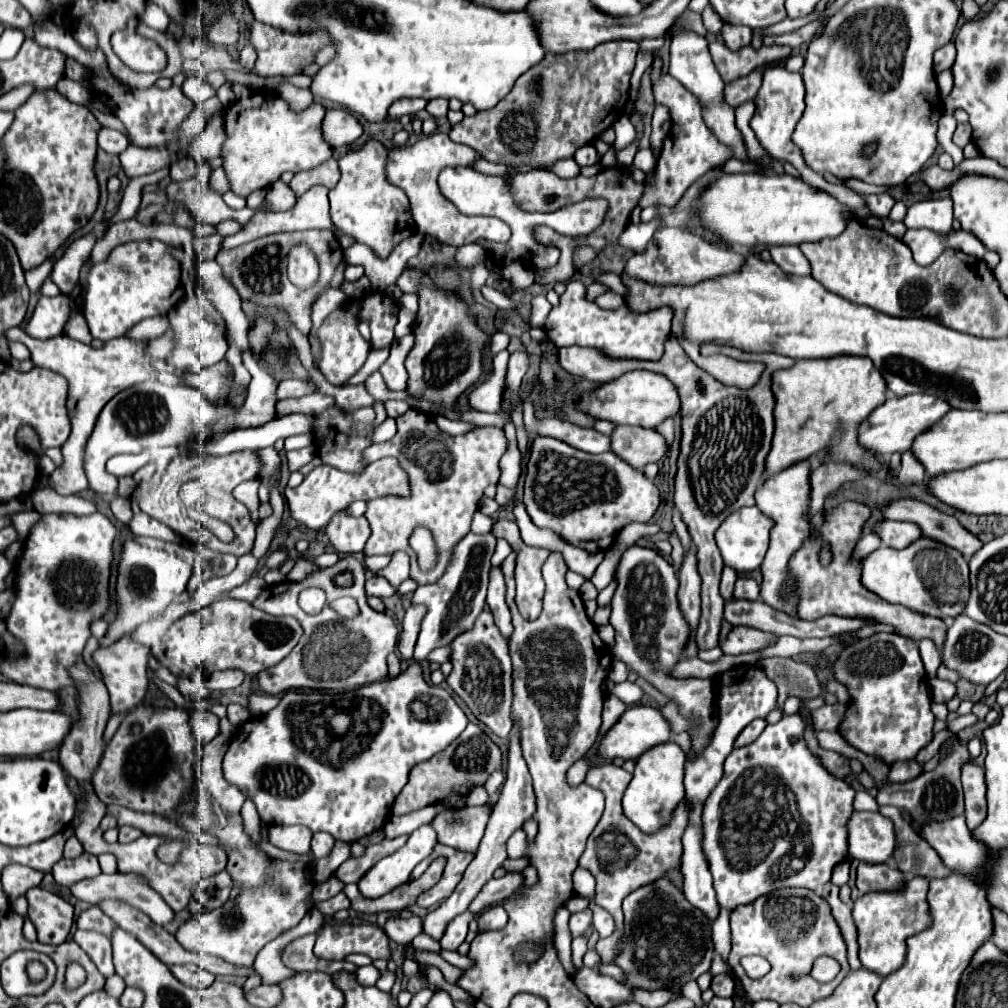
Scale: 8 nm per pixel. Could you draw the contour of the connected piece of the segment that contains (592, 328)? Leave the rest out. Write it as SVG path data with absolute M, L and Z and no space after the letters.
M572 280L566 284L566 292L560 296L560 304L556 308L552 308L552 312L548 314L548 320L544 324L548 340L552 340L552 344L556 346L584 346L584 348L596 348L600 352L604 352L604 356L614 356L614 360L660 360L660 356L664 354L664 338L670 332L672 326L672 318L674 318L674 310L668 306L656 308L656 310L648 310L648 312L632 312L628 308L628 304L622 304L616 310L602 310L598 308L594 302L586 300L586 286L580 280Z

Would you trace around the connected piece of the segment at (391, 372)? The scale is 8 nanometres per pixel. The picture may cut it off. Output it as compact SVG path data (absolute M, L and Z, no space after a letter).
M412 334L394 340L388 360L380 366L380 374L384 376L384 382L390 390L404 390L408 386L408 373L404 362L408 350L412 348L412 342L414 342Z

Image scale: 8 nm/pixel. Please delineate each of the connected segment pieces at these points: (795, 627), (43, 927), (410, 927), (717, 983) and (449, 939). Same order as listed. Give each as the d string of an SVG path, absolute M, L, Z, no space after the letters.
M732 598L726 600L724 606L724 618L734 624L734 626L750 626L750 628L758 628L764 632L772 632L776 636L796 636L796 638L826 638L826 636L836 636L840 632L848 632L848 630L858 630L870 622L858 620L858 618L840 618L840 616L824 616L818 620L800 620L800 618L792 618L768 604L764 604L762 600L744 600L744 598Z
M30 888L26 896L28 896L28 918L36 926L38 942L42 944L64 942L74 920L74 908L58 894L44 892L44 888Z
M392 914L384 924L384 932L388 934L390 940L404 946L404 944L412 942L412 938L416 934L422 932L422 918L414 916L414 918L408 918L408 920L402 920L398 914Z
M718 974L712 978L710 988L716 996L732 996L734 994L734 980L728 974Z
M464 912L464 914L456 916L452 920L452 924L448 924L448 928L446 928L446 932L444 932L442 940L440 940L440 946L444 950L456 950L464 942L464 938L468 934L468 922L472 918L474 918L474 914L470 914L470 912Z

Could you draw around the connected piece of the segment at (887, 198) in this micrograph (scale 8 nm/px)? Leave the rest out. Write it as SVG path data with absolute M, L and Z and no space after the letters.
M872 194L866 198L868 200L868 208L876 218L886 218L892 210L892 206L896 204L894 198L890 194Z

